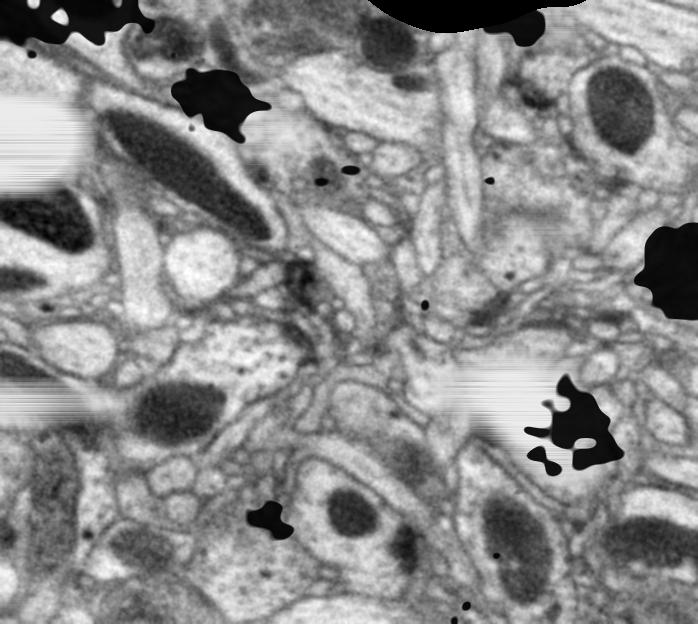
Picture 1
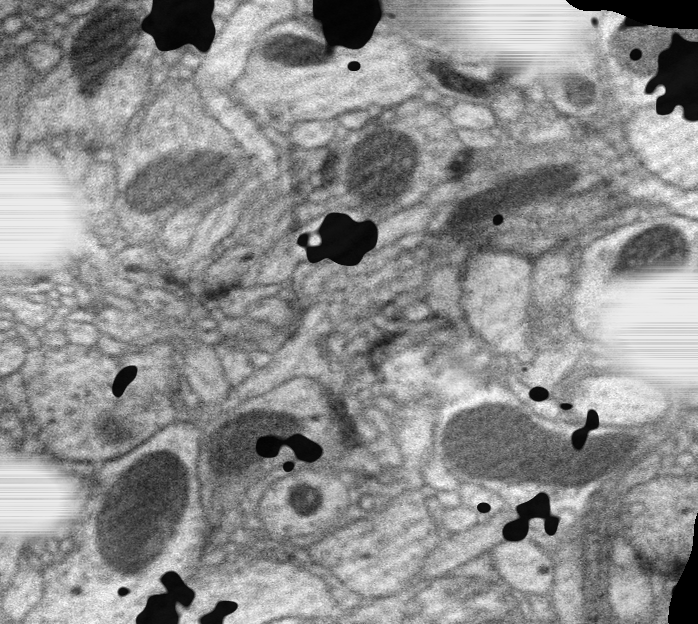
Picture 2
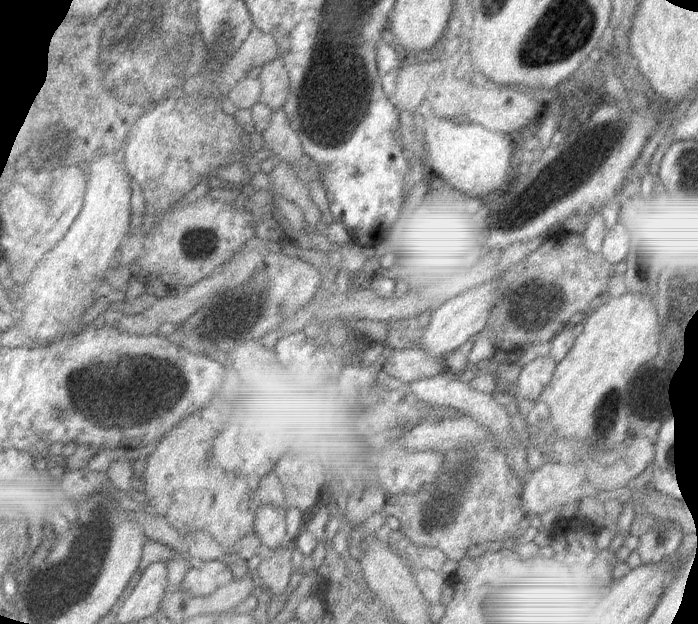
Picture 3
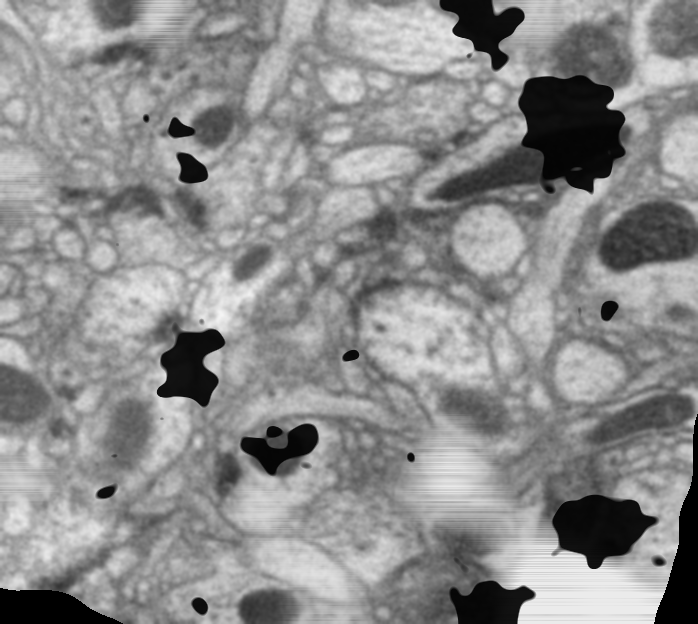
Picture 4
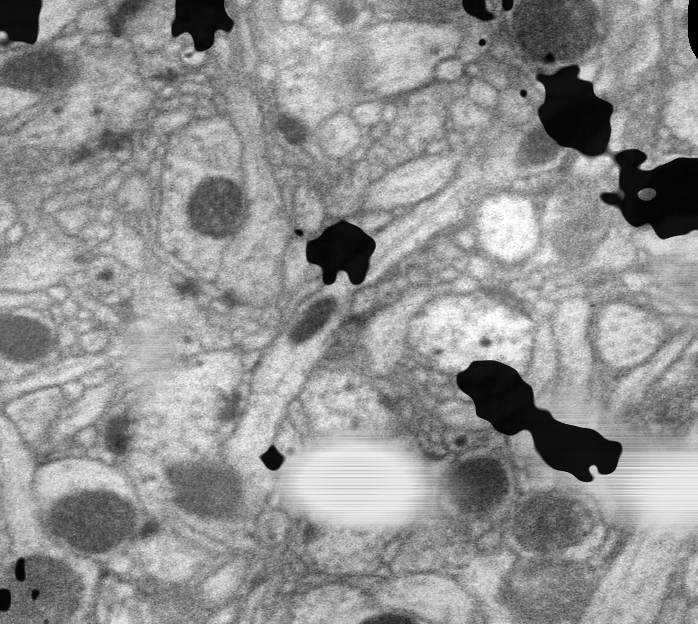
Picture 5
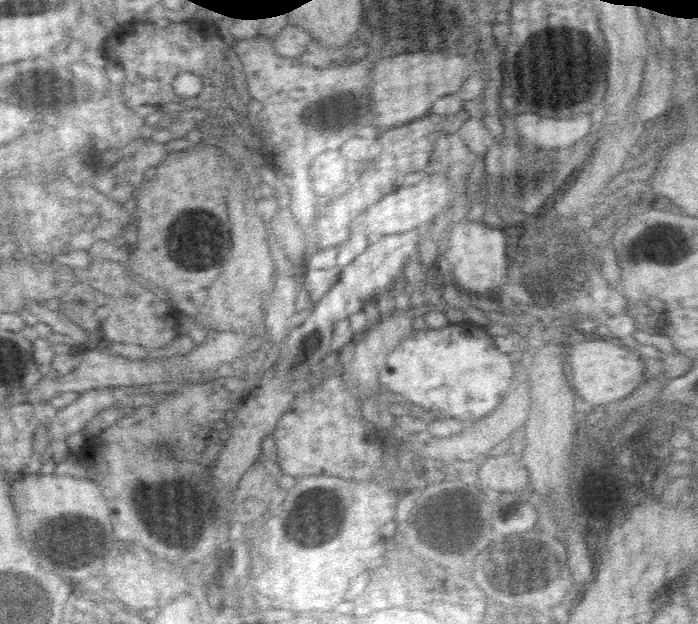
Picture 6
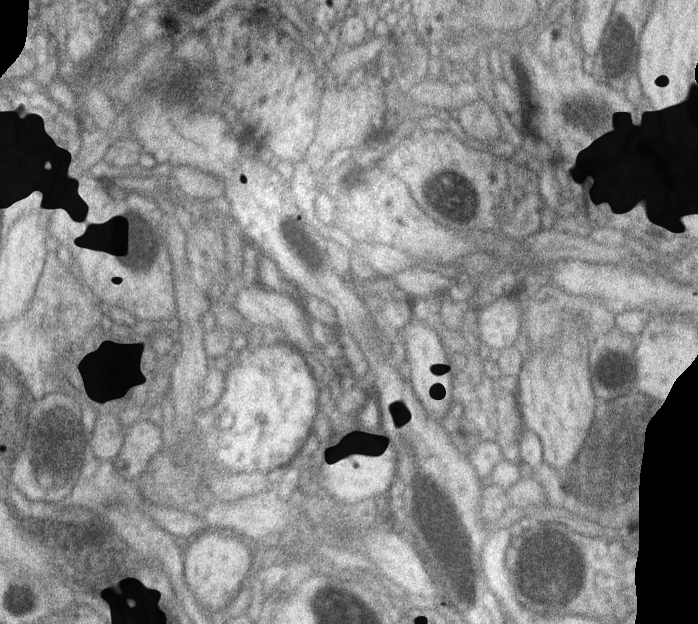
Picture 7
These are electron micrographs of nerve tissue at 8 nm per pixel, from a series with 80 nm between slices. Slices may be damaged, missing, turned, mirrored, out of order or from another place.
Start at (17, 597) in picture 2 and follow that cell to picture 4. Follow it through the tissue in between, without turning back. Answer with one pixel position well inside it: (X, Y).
(18, 518)

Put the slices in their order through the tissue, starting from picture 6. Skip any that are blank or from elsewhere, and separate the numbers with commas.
6, 5, 7, 4, 1, 3, 2

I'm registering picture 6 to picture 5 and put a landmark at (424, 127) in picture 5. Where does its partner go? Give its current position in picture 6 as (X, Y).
(410, 160)

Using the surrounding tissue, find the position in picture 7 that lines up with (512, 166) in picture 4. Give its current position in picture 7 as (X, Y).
(430, 490)

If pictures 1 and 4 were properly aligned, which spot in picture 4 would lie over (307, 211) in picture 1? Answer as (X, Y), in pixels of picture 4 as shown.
(408, 158)

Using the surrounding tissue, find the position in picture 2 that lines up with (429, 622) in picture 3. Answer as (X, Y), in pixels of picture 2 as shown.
(41, 156)

